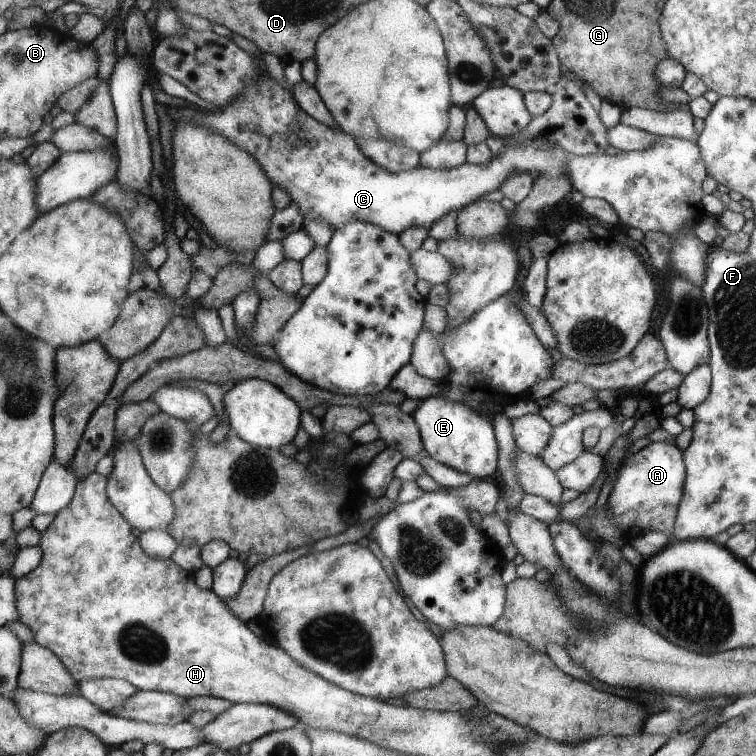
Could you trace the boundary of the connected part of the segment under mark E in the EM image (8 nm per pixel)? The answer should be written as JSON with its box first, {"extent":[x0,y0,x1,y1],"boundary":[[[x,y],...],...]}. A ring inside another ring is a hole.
{"extent":[410,395,498,480],"boundary":[[[429,395],[417,399],[410,415],[420,432],[426,454],[433,460],[468,474],[475,480],[487,478],[487,475],[495,472],[498,448],[490,418],[486,414],[479,414],[463,403],[441,395]]]}

